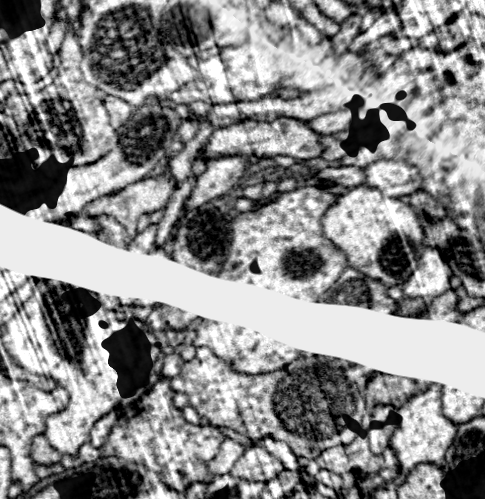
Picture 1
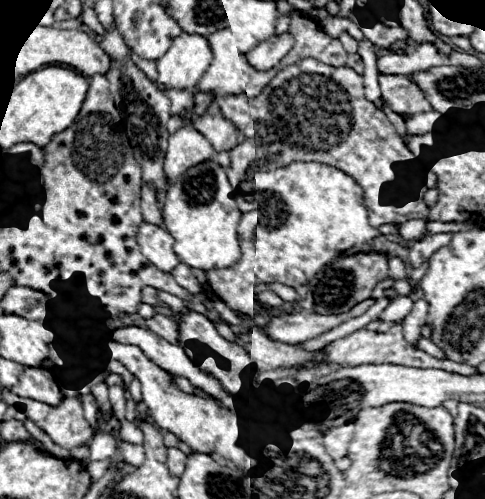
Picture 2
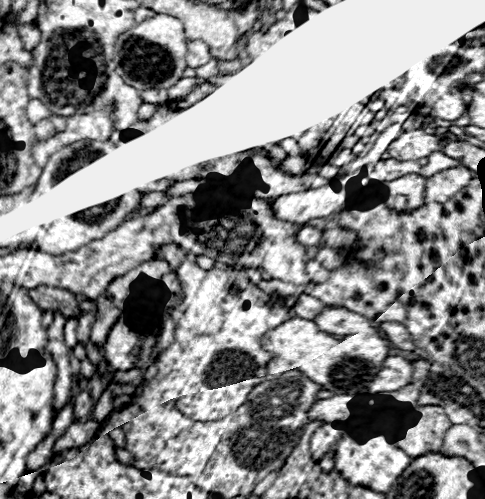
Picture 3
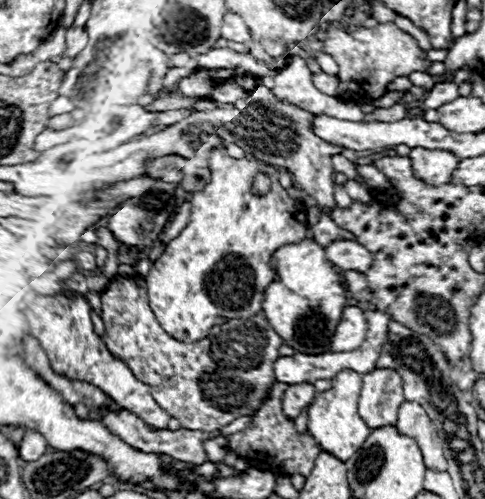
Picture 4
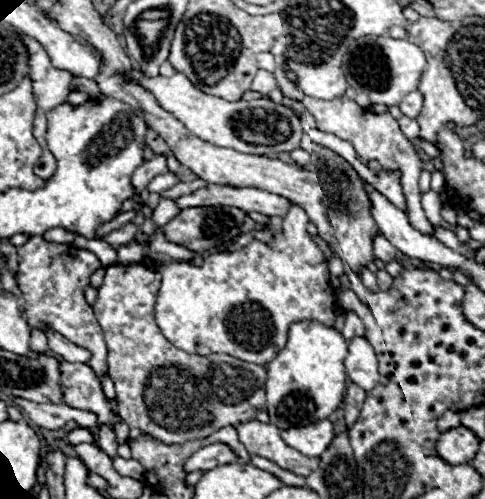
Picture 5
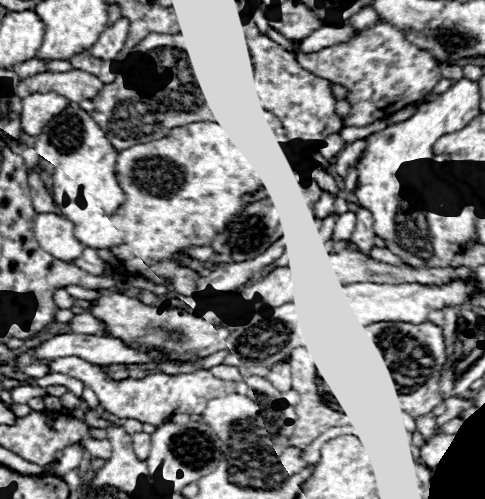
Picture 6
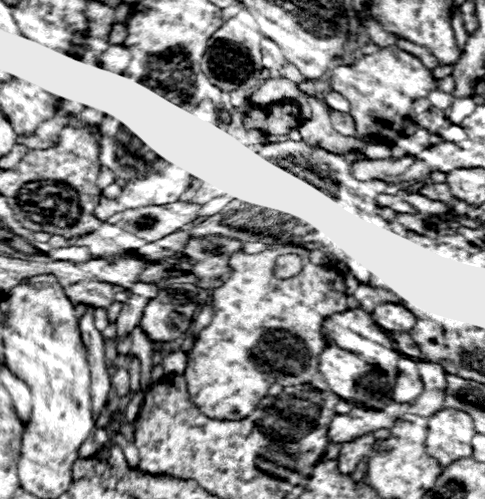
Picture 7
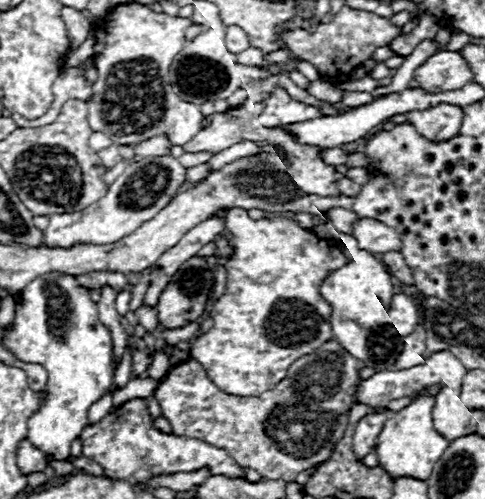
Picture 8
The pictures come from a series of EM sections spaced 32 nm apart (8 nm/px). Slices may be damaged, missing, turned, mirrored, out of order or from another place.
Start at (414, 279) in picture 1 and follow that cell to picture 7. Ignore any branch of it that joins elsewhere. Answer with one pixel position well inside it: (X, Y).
(409, 388)

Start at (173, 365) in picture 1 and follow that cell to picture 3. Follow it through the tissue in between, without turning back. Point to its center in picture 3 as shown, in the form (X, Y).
(104, 407)

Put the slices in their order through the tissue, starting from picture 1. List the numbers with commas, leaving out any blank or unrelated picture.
1, 2, 6, 5, 8, 3, 4, 7

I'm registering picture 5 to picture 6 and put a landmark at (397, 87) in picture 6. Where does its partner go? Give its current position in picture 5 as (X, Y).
(52, 265)

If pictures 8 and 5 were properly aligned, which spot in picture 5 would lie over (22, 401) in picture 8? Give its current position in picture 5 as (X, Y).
(18, 169)

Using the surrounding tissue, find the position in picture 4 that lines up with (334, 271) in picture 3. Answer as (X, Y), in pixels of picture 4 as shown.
(354, 200)

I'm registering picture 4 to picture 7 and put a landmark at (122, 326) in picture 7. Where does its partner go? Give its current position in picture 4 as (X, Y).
(60, 241)

